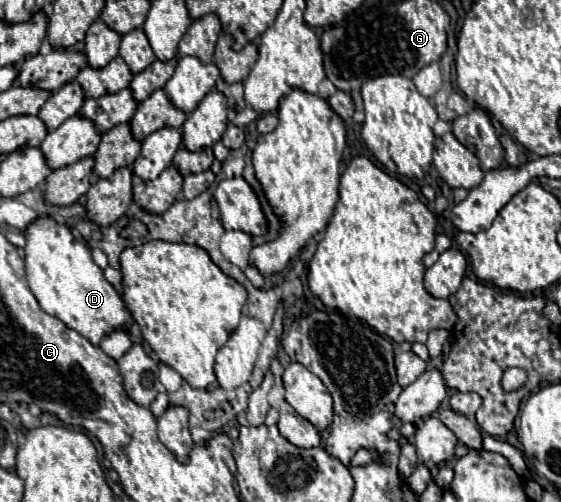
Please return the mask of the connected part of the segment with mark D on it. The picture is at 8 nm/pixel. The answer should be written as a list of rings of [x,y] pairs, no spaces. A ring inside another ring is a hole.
[[[44,215],[26,227],[24,237],[26,279],[40,307],[48,315],[58,317],[68,329],[78,331],[94,345],[98,345],[100,339],[116,327],[130,325],[130,313],[122,297],[106,281],[104,271],[92,261],[92,253],[86,241],[74,239],[70,227]]]

